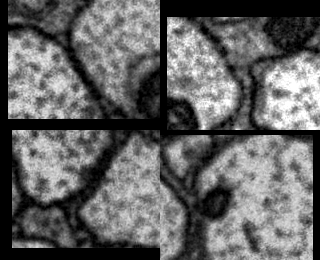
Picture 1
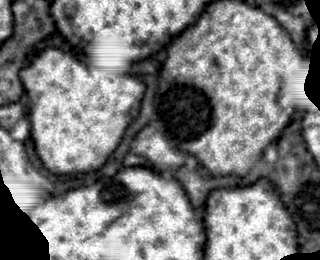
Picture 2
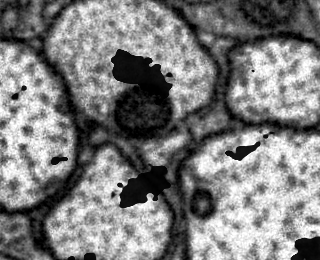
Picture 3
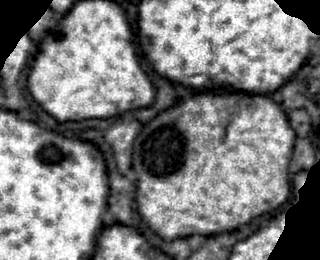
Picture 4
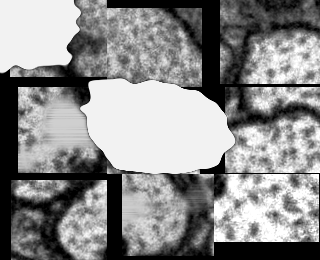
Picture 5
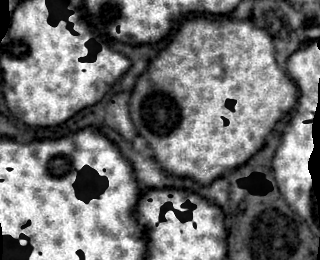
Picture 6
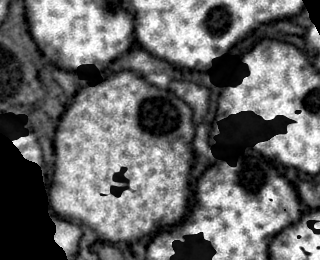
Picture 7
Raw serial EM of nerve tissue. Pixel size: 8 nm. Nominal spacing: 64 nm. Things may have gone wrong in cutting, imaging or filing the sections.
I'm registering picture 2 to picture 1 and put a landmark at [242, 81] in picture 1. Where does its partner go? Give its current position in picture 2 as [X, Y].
[251, 173]

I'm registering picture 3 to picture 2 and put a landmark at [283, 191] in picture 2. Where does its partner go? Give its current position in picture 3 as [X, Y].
[246, 35]

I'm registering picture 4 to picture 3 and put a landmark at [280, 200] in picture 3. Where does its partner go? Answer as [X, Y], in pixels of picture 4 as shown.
[18, 226]

